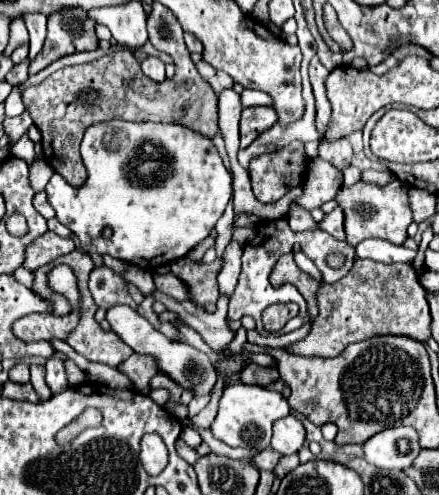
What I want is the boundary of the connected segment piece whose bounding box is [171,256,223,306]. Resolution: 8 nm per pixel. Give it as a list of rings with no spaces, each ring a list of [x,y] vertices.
[[[185,256],[171,264],[171,272],[191,288],[191,296],[197,306],[205,306],[219,298],[217,274],[221,272],[221,268],[223,268],[221,258],[217,258],[213,264],[199,264]]]

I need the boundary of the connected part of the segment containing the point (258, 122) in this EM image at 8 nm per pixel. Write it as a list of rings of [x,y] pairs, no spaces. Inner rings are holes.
[[[271,106],[243,108],[241,114],[241,148],[247,148],[263,130],[275,124],[275,110]]]

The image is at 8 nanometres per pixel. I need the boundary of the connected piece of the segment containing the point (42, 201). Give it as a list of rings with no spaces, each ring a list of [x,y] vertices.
[[[37,192],[37,194],[35,194],[33,206],[35,206],[35,210],[37,210],[45,220],[49,220],[49,218],[55,216],[55,210],[53,210],[53,206],[47,202],[47,194],[45,194],[45,192]]]

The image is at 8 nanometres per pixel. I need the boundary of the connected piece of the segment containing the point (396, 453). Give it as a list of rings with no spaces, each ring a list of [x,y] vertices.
[[[395,426],[375,434],[371,440],[363,444],[367,462],[377,468],[387,470],[403,470],[413,464],[417,454],[421,452],[419,434],[411,426]]]

